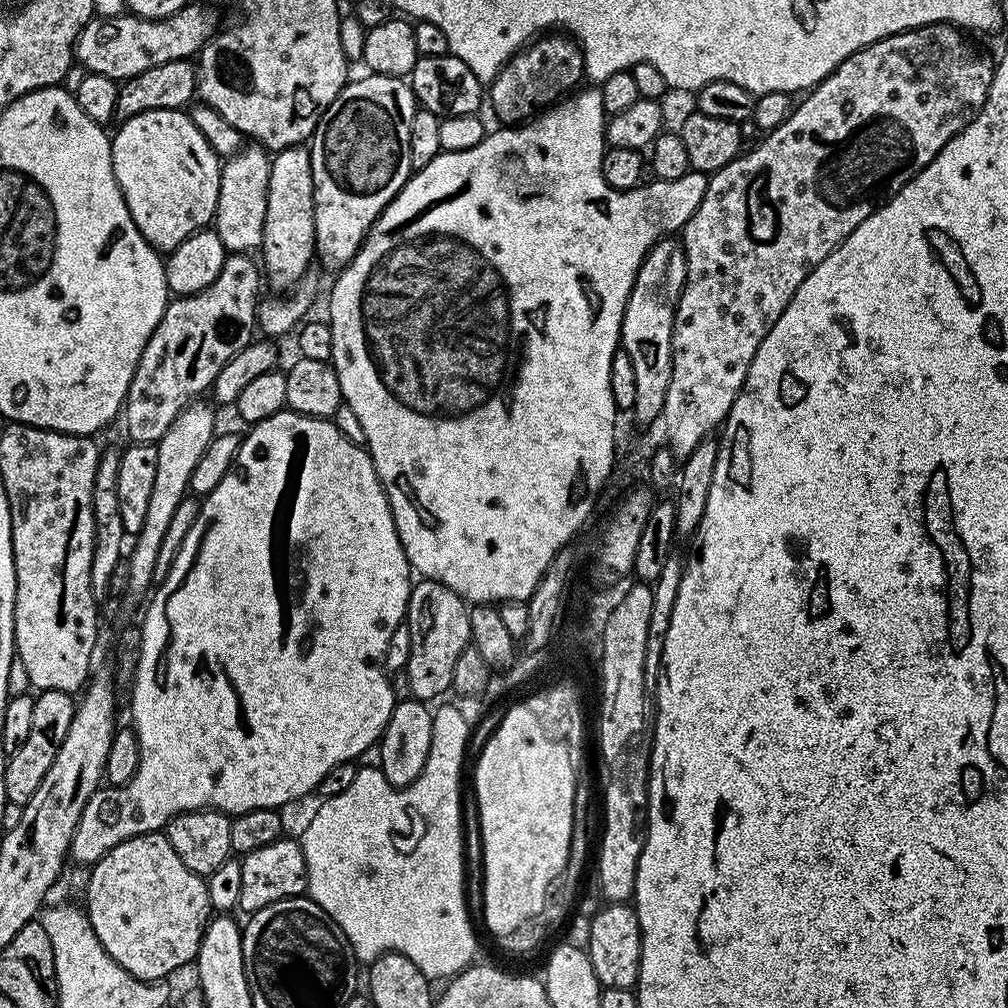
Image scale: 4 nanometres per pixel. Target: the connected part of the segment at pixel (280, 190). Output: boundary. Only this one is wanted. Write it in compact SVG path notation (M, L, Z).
M307 147L287 148L271 157L263 252L262 272L272 290L291 290L309 275L308 266L316 256L316 231L312 153Z

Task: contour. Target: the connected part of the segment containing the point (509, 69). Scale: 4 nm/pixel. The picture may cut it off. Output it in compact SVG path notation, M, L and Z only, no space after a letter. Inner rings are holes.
M544 34L505 62L500 73L491 80L486 96L489 101L492 99L492 108L501 120L499 123L516 126L543 113L584 79L584 52L579 43L568 34Z

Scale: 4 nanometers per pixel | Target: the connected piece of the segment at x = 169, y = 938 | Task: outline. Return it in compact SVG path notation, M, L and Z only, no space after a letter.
M163 834L135 836L104 853L101 860L91 865L92 877L88 888L86 911L98 942L132 976L149 982L160 982L183 964L195 961L204 930L210 919L208 907L208 885L205 877L192 872L174 854L174 850Z

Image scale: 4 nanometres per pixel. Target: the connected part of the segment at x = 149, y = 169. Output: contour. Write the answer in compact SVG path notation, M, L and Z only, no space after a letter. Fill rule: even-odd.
M174 108L170 110L150 110L149 112L143 112L134 118L123 121L119 127L120 129L117 130L116 136L114 132L114 135L111 137L112 165L114 166L116 181L124 195L126 206L130 210L130 218L134 218L134 226L138 226L142 238L146 238L146 242L150 247L155 248L161 254L173 252L178 246L182 246L182 242L186 242L186 238L190 238L190 234L207 229L213 223L216 215L216 207L218 206L218 194L220 193L221 157L216 156L214 150L210 150L206 138L202 138L202 134L198 134L198 126L194 126L191 115Z

